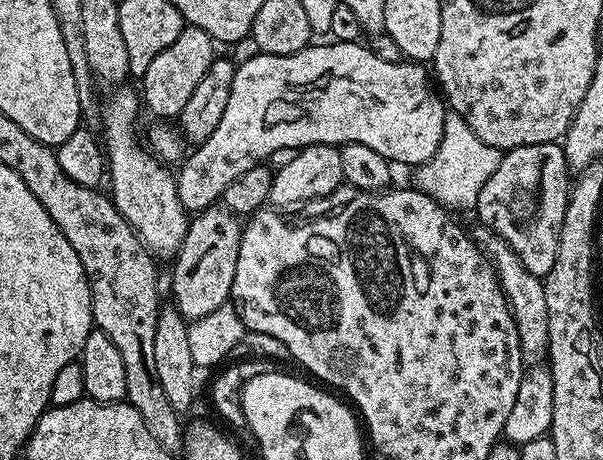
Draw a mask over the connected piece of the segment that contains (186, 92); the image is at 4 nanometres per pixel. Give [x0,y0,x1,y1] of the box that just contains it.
[142,26,218,118]

